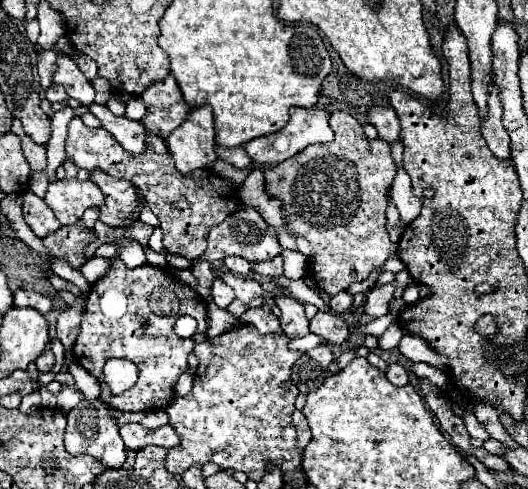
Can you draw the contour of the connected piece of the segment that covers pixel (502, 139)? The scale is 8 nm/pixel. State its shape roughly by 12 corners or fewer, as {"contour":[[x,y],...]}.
{"contour":[[493,81],[481,133],[499,159],[511,159],[509,135],[501,123],[501,101]]}

